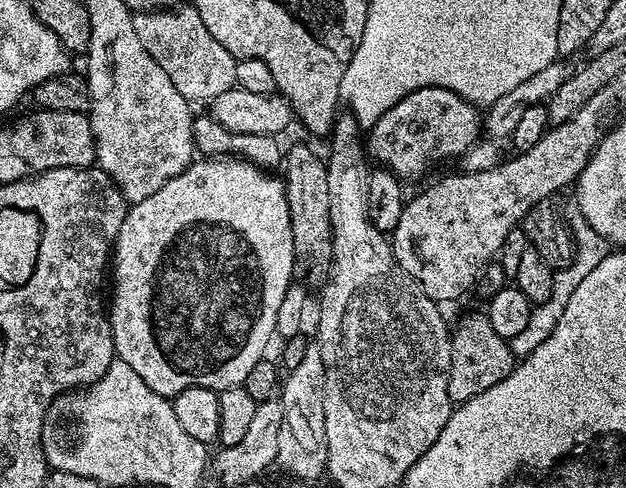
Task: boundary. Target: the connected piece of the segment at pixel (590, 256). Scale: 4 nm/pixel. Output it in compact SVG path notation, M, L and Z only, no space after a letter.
M575 200L567 203L566 213L568 228L572 231L574 239L574 249L570 255L572 266L566 267L565 270L557 269L553 273L550 300L539 303L532 311L530 324L526 324L526 329L518 332L518 336L514 336L510 340L512 354L516 360L523 360L526 356L530 356L530 352L534 352L534 348L539 348L549 338L550 332L554 332L570 296L574 296L574 288L578 288L578 284L582 284L582 280L586 280L586 276L590 276L590 272L594 272L594 268L598 268L598 264L602 264L602 260L606 260L606 256L610 253L610 243L602 236L598 236L598 232L594 232L594 228L590 228L589 221L586 220L586 216L582 214L580 206Z

